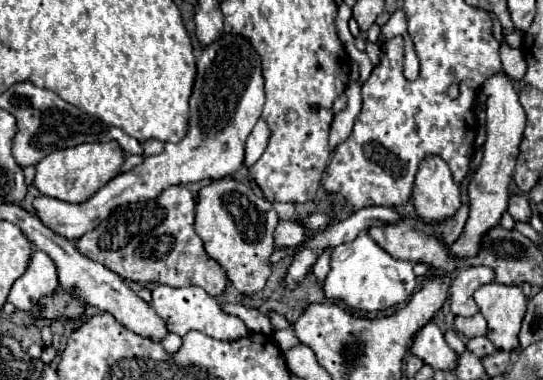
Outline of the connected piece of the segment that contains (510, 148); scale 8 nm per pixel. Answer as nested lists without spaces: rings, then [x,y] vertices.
[[[505,72],[485,80],[483,92],[487,94],[487,138],[483,144],[483,162],[469,180],[469,218],[463,228],[463,236],[449,246],[449,256],[455,256],[457,260],[479,254],[479,240],[483,240],[483,236],[497,226],[501,216],[507,212],[511,174],[515,170],[519,142],[525,130],[525,110],[519,104],[517,92]]]

